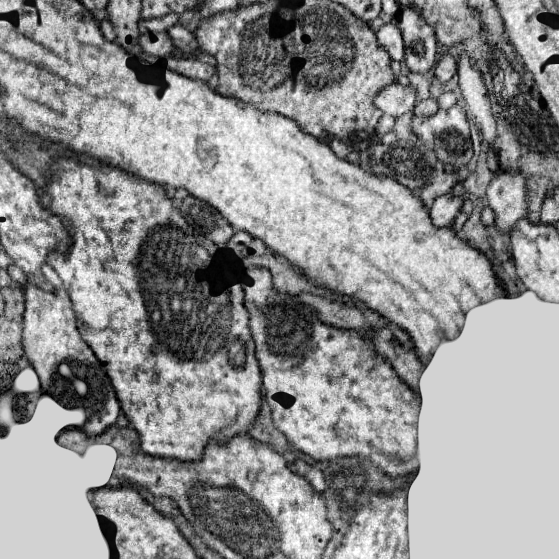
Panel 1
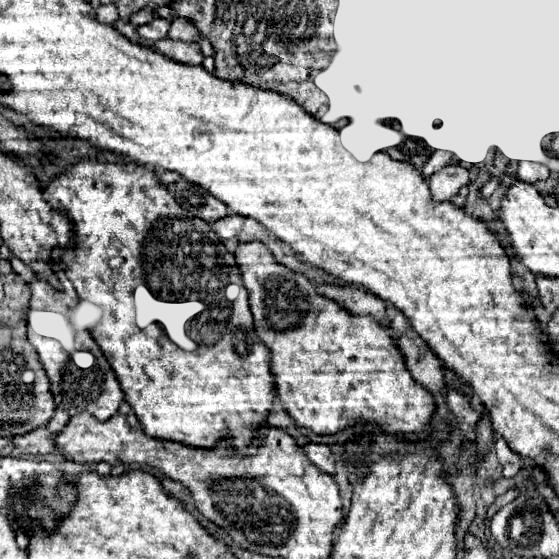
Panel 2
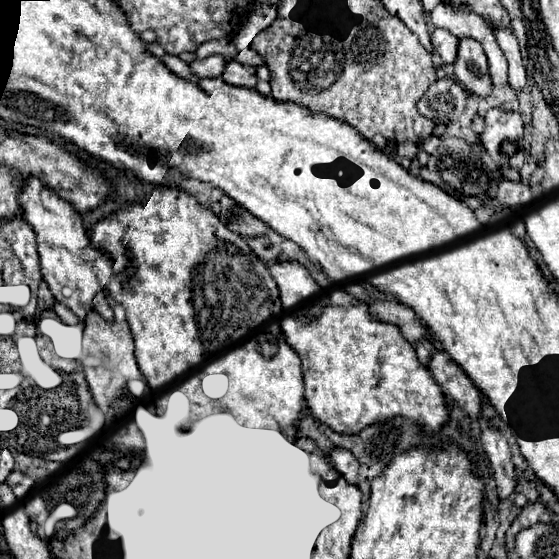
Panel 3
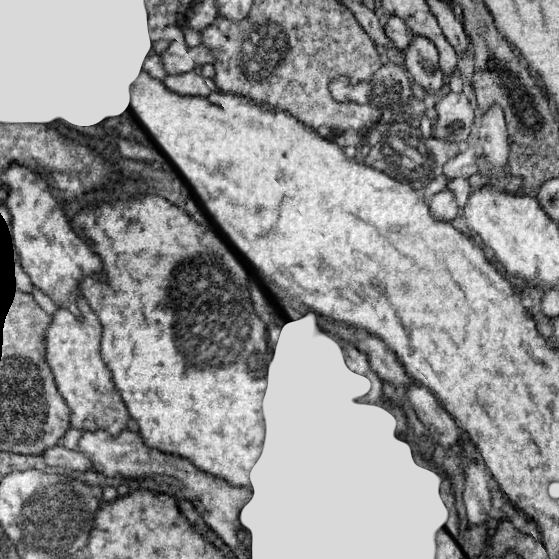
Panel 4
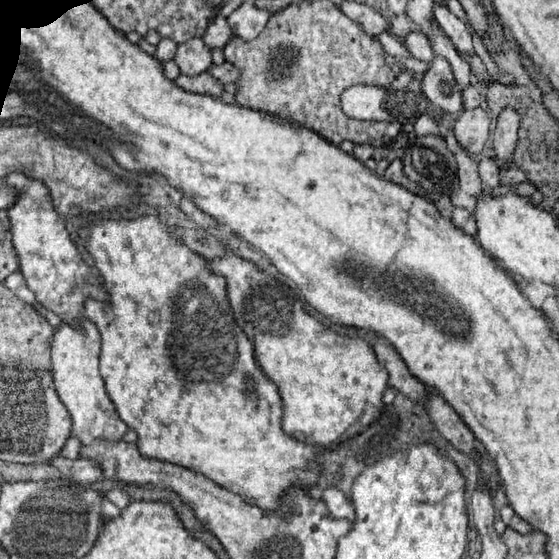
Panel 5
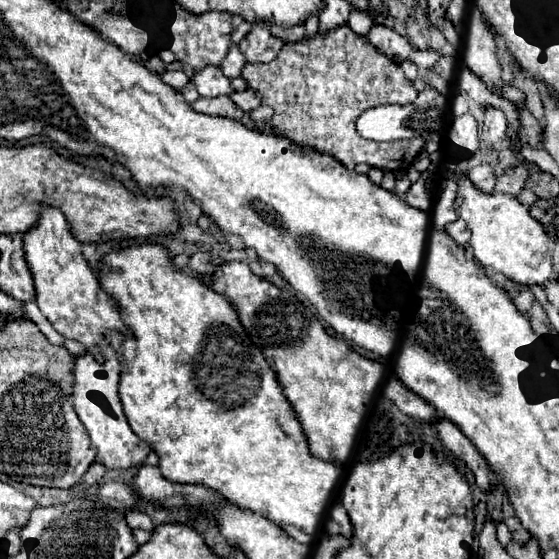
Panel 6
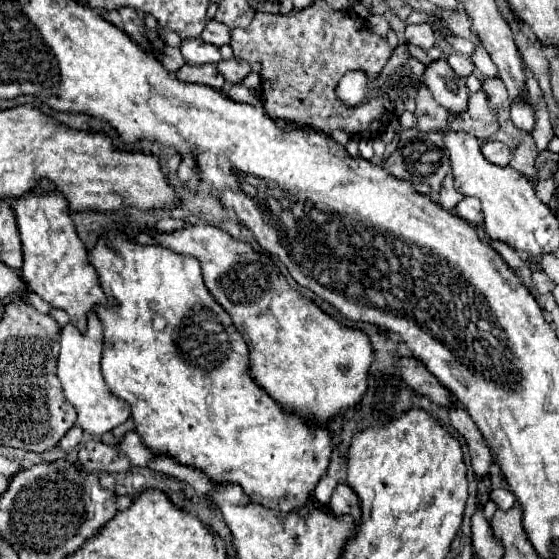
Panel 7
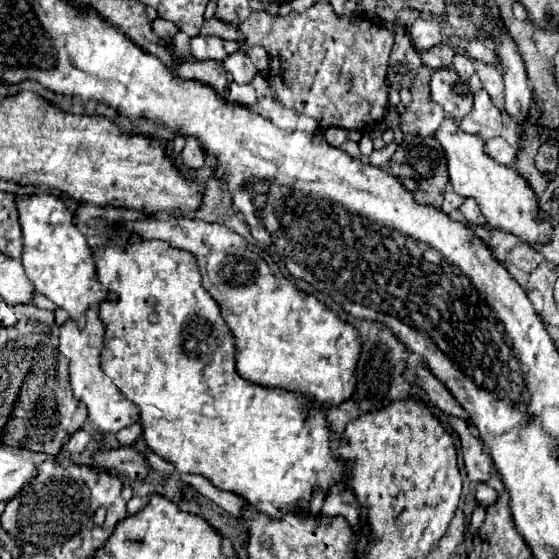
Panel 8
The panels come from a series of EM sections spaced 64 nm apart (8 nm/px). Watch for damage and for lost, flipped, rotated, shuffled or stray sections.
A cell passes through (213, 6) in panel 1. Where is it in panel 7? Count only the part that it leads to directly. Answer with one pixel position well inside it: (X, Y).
(215, 34)

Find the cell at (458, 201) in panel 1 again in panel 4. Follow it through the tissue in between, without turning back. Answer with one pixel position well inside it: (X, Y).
(444, 206)

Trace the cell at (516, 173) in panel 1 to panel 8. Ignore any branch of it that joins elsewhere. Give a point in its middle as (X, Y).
(491, 77)

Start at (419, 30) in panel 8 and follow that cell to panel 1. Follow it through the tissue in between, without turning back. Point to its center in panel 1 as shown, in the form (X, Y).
(390, 37)

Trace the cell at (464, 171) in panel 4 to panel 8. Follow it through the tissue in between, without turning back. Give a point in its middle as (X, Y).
(501, 151)

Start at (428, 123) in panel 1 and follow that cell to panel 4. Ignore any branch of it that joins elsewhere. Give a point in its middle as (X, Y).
(455, 113)

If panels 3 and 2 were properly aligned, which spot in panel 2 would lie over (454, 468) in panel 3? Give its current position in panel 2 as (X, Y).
(432, 455)

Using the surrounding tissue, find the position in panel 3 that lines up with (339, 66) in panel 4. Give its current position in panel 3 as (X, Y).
(394, 74)

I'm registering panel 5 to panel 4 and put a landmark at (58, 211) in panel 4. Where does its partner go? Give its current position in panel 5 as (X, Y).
(54, 220)

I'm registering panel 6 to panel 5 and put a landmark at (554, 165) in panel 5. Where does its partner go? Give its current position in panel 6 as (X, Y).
(544, 175)

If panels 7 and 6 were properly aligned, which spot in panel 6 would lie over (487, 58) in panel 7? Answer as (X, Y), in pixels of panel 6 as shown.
(478, 80)

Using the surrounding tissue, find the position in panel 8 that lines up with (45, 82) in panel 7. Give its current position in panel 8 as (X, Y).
(45, 73)

